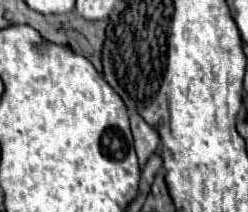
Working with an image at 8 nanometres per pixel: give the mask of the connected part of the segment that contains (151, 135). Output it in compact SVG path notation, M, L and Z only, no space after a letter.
M138 112L130 114L130 128L134 134L134 148L136 148L140 166L144 166L148 156L160 148L160 136L156 128L152 128Z

